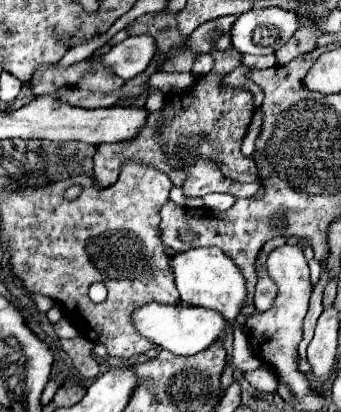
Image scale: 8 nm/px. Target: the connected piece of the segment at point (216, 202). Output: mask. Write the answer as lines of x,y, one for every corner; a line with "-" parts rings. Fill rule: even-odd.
213,193
202,197
205,207
213,211
227,211
236,202
237,198
230,194

